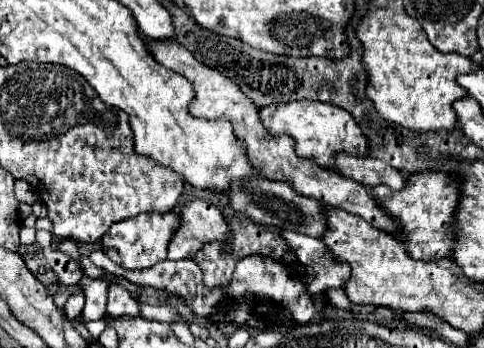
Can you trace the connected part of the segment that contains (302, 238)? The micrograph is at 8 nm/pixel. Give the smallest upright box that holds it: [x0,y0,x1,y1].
[281,231,349,295]

